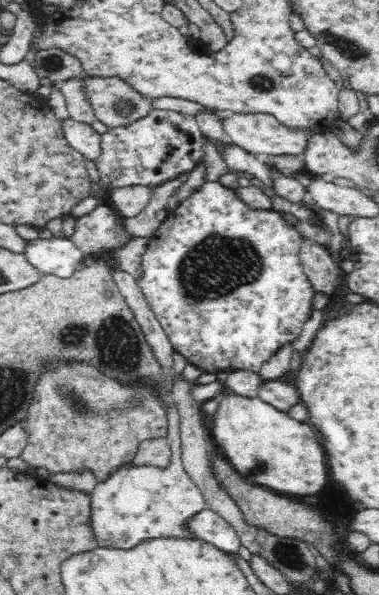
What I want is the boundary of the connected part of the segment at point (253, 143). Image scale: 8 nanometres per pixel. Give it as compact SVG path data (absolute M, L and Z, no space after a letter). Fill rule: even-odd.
M225 114L223 127L226 139L232 144L257 156L299 154L308 151L313 131L310 127L291 127L280 123L272 114Z

